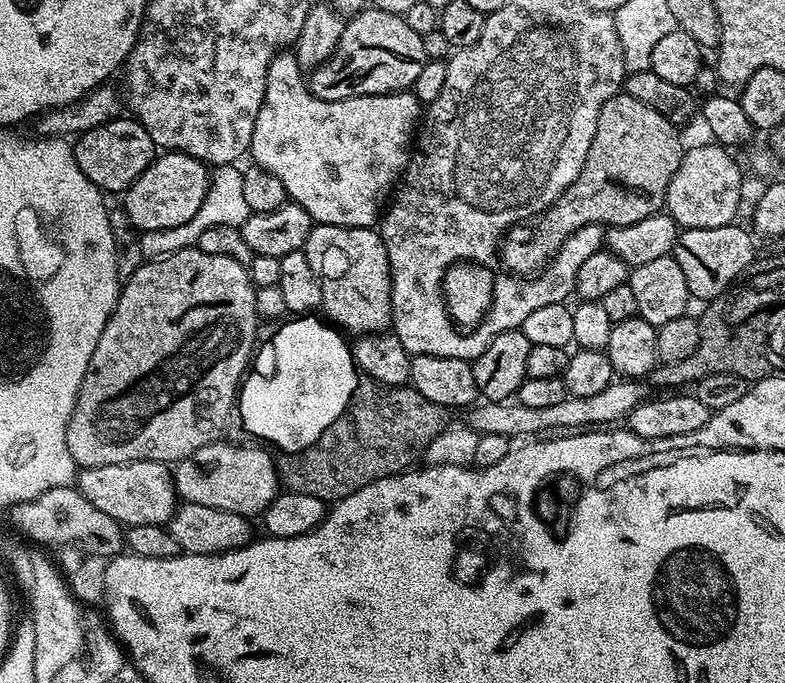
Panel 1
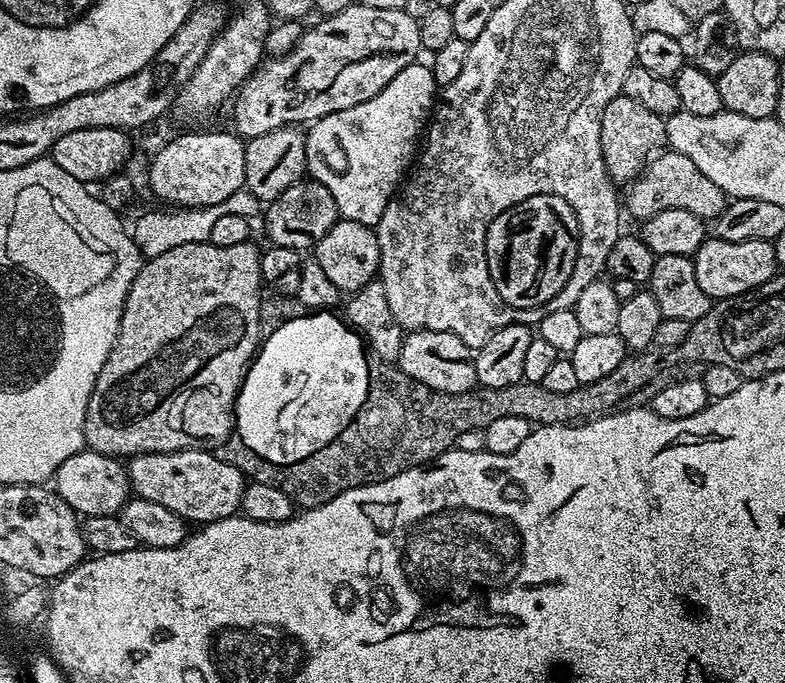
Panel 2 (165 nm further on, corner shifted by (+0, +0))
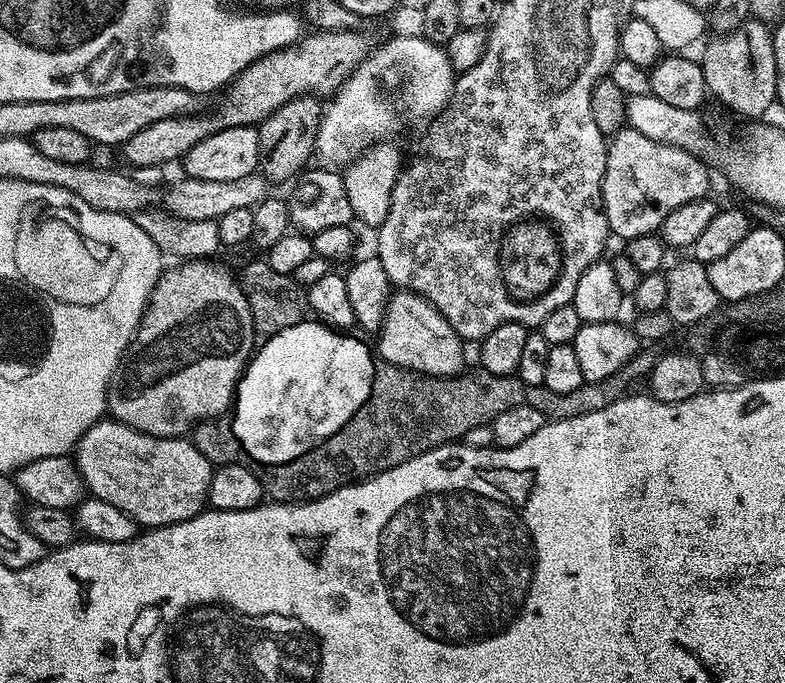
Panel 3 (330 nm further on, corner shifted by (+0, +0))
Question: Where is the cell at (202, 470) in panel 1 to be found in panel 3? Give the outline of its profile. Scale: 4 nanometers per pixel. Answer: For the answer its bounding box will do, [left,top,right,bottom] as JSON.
[74,418,214,529]

